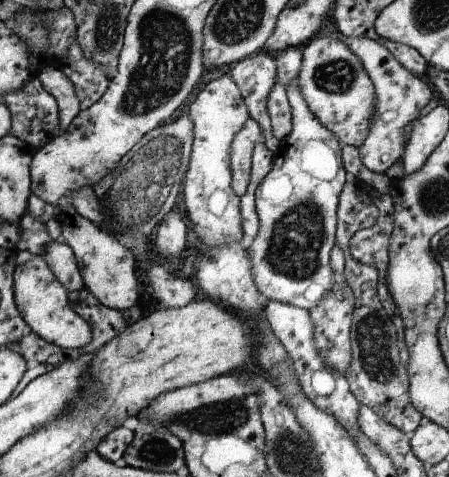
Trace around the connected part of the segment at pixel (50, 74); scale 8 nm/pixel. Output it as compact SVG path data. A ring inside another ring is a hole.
M58 65L38 71L38 80L42 82L60 107L58 134L67 130L71 120L81 111L80 101L70 79L58 68Z

